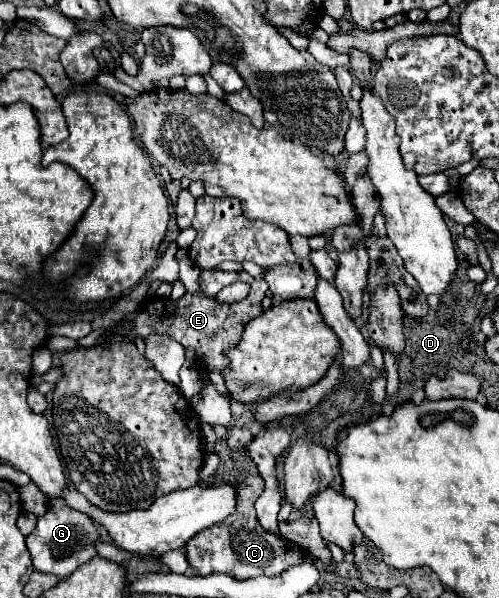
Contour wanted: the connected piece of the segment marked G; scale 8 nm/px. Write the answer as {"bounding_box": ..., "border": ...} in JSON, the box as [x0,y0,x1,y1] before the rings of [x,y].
{"bounding_box":[26,498,98,578],"border":[[[60,498],[50,500],[50,508],[42,518],[38,518],[36,530],[30,536],[26,536],[26,546],[32,554],[34,568],[38,572],[48,572],[58,578],[66,578],[80,564],[94,558],[94,542],[98,542],[98,530],[92,526],[92,520],[86,514],[68,508]]]}

